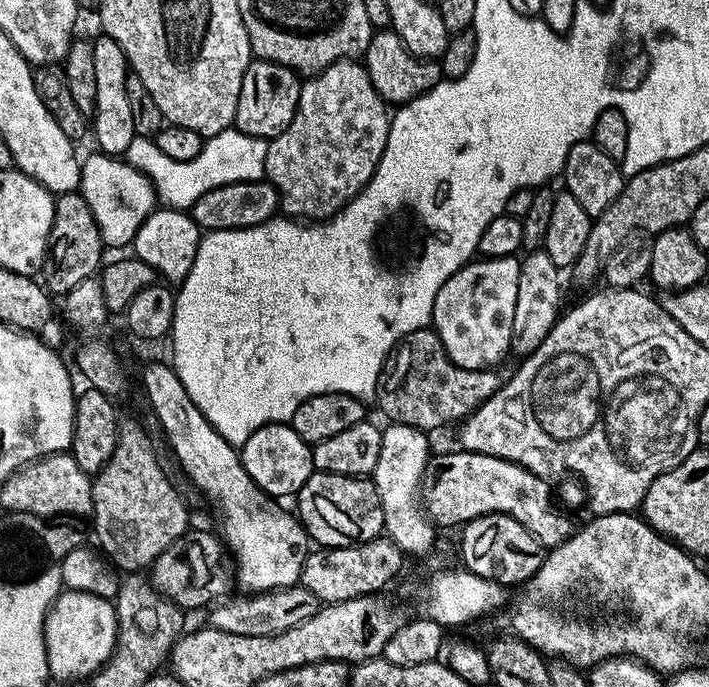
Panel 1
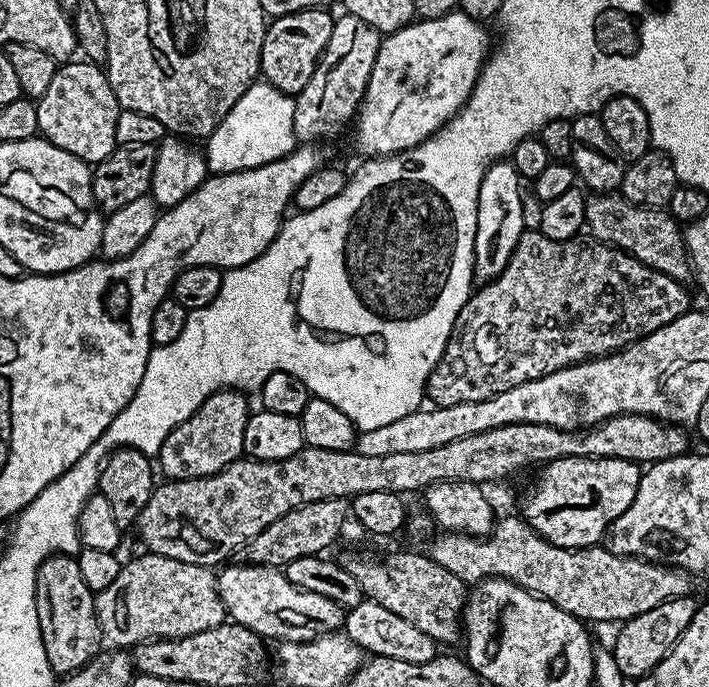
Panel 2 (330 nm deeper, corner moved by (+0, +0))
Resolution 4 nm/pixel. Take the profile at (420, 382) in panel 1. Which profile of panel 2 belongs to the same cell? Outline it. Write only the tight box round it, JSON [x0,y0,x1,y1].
[427,230,690,408]

